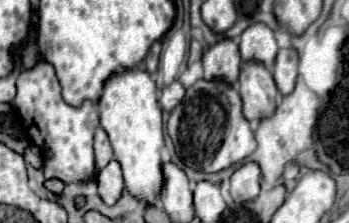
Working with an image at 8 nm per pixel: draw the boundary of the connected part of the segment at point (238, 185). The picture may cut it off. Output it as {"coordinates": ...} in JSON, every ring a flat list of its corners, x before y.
{"coordinates":[[245,163,239,167,231,177,231,199,235,203,253,201,259,195,259,181,261,181,261,169,257,163]]}

